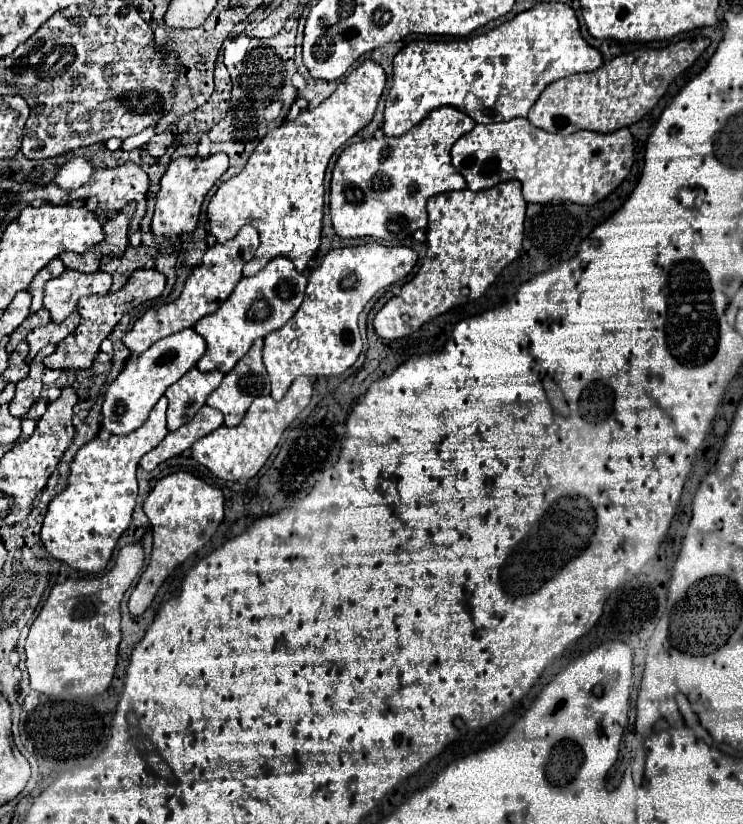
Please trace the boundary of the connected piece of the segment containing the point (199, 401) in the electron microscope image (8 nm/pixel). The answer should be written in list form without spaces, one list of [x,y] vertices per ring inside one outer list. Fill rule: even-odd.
[[[192,367],[182,379],[166,389],[168,397],[168,431],[174,431],[188,423],[196,415],[196,411],[206,403],[206,397],[220,385],[224,373],[210,371],[202,373]]]

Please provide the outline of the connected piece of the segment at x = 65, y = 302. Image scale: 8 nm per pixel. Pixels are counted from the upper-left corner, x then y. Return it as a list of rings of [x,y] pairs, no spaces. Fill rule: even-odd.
[[[66,269],[62,275],[46,283],[44,289],[44,309],[50,311],[52,321],[62,323],[74,309],[80,297],[84,295],[104,295],[110,291],[110,275],[96,273],[78,273]]]

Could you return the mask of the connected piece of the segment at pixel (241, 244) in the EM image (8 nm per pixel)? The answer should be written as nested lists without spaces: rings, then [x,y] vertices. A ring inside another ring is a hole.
[[[244,225],[238,235],[226,243],[216,243],[212,247],[208,247],[208,251],[202,257],[202,263],[198,267],[192,269],[190,277],[186,279],[186,285],[182,289],[182,295],[168,303],[162,305],[158,309],[150,309],[146,311],[136,323],[134,327],[122,337],[122,343],[132,351],[132,353],[144,353],[152,343],[156,343],[162,337],[168,337],[170,333],[194,327],[194,323],[198,319],[202,319],[204,315],[216,311],[222,301],[226,301],[226,297],[232,293],[232,289],[236,287],[236,283],[242,279],[242,267],[254,257],[254,251],[258,249],[260,239],[258,239],[258,231],[252,225]]]

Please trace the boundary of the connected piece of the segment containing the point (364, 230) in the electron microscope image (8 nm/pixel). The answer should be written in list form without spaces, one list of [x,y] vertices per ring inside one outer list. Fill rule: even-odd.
[[[444,105],[434,109],[410,133],[400,137],[372,137],[348,145],[332,171],[330,215],[340,237],[372,237],[402,241],[418,229],[426,229],[426,201],[438,193],[464,189],[466,181],[450,163],[452,145],[474,129],[474,119]]]

